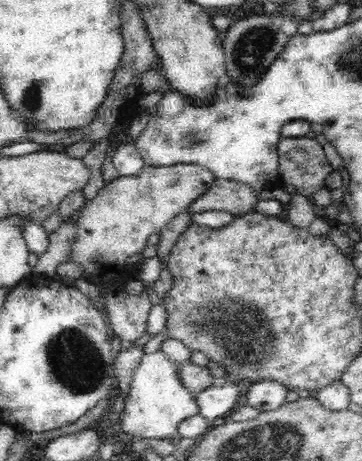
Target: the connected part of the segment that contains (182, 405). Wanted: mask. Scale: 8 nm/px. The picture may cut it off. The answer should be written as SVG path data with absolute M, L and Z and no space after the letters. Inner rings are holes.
M161 350L144 354L133 374L129 391L125 396L120 416L120 428L132 438L159 438L168 440L177 433L183 420L199 412L196 394L184 388L179 379L178 364L168 360Z

